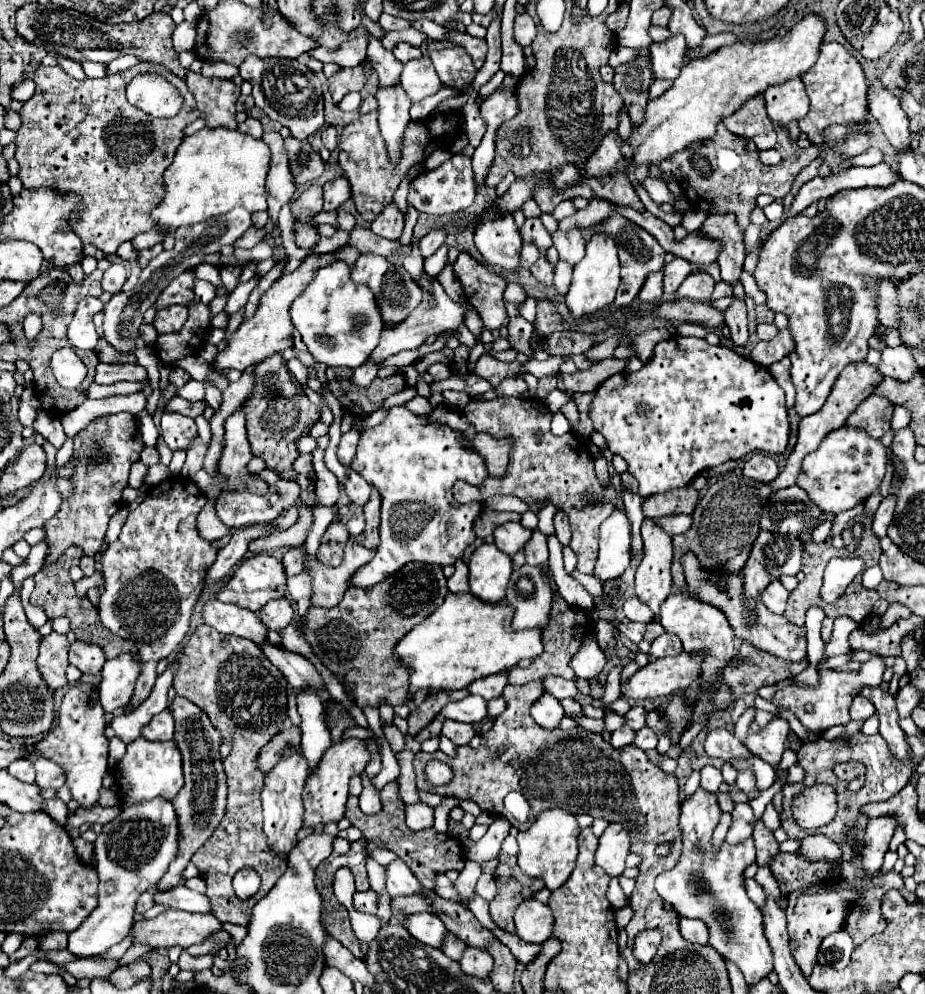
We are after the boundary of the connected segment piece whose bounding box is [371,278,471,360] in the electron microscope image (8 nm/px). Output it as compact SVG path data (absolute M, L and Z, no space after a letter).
M431 278L431 282L433 282L433 294L435 294L435 302L437 302L437 304L431 306L431 310L423 310L423 306L417 306L417 308L407 316L407 320L399 322L399 326L385 328L383 334L381 334L379 346L373 350L371 358L375 358L375 360L385 360L385 358L389 358L389 356L393 356L393 354L397 354L397 352L401 352L401 350L415 350L415 348L419 348L429 336L439 336L439 334L445 332L445 330L457 330L457 328L465 322L465 314L469 312L471 304L467 304L467 302L453 302L453 300L445 294L443 286L441 286L437 280Z

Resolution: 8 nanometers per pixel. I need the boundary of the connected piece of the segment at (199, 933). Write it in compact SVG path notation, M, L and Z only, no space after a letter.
M165 910L157 918L133 926L135 942L149 944L151 948L171 948L177 944L189 948L201 944L219 930L223 930L223 922L217 920L213 912L199 914L183 910Z

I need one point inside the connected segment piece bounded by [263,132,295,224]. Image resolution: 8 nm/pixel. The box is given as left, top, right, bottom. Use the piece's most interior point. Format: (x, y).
(281, 185)

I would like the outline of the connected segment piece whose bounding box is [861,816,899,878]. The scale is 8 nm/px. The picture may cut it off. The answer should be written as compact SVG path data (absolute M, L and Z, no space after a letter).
M883 816L883 818L873 818L867 826L867 834L863 840L863 856L861 856L861 866L867 872L867 878L875 874L875 870L881 870L883 856L889 850L891 836L897 828L897 818L895 816Z

